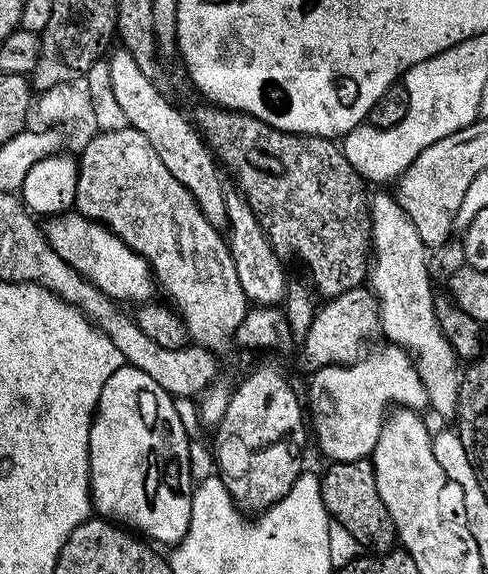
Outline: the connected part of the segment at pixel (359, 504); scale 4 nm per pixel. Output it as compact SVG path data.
M373 461L330 462L326 471L321 471L322 499L327 514L335 523L338 522L363 546L363 551L374 556L389 554L396 546L396 535L392 516L376 492L376 476Z

